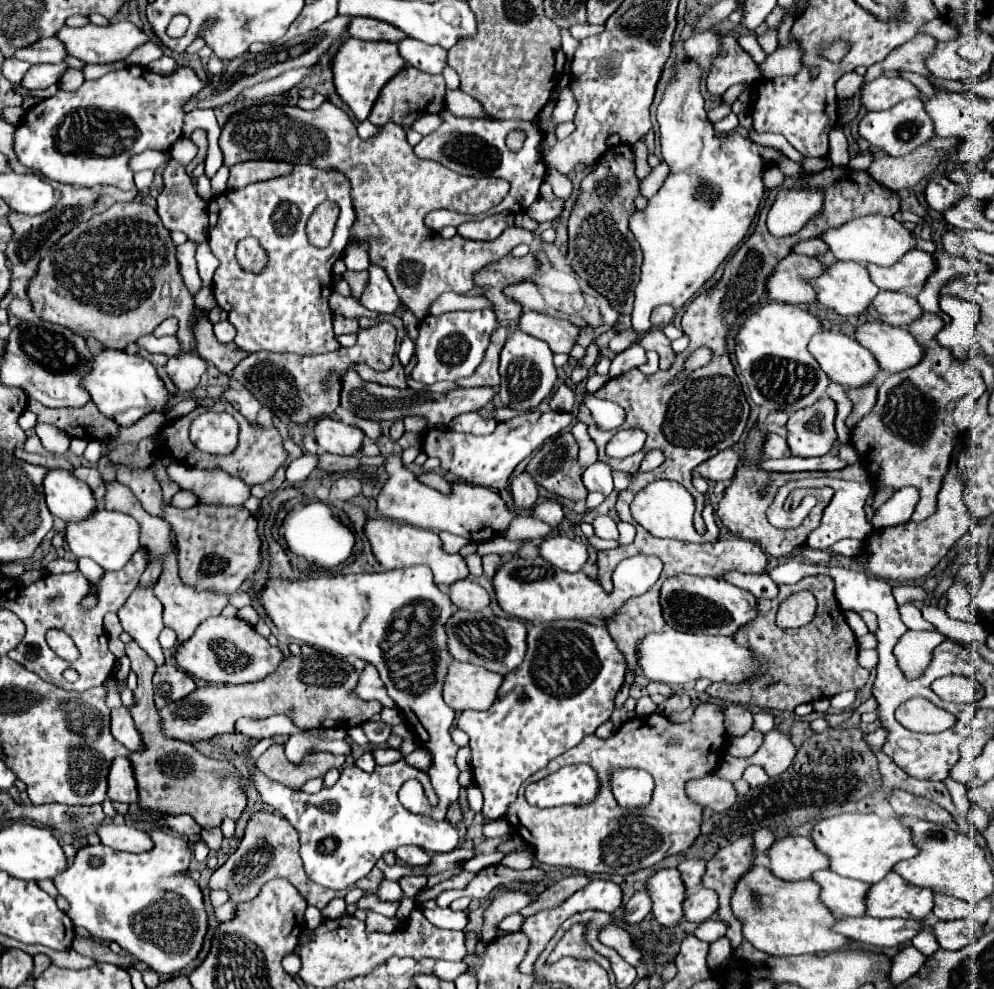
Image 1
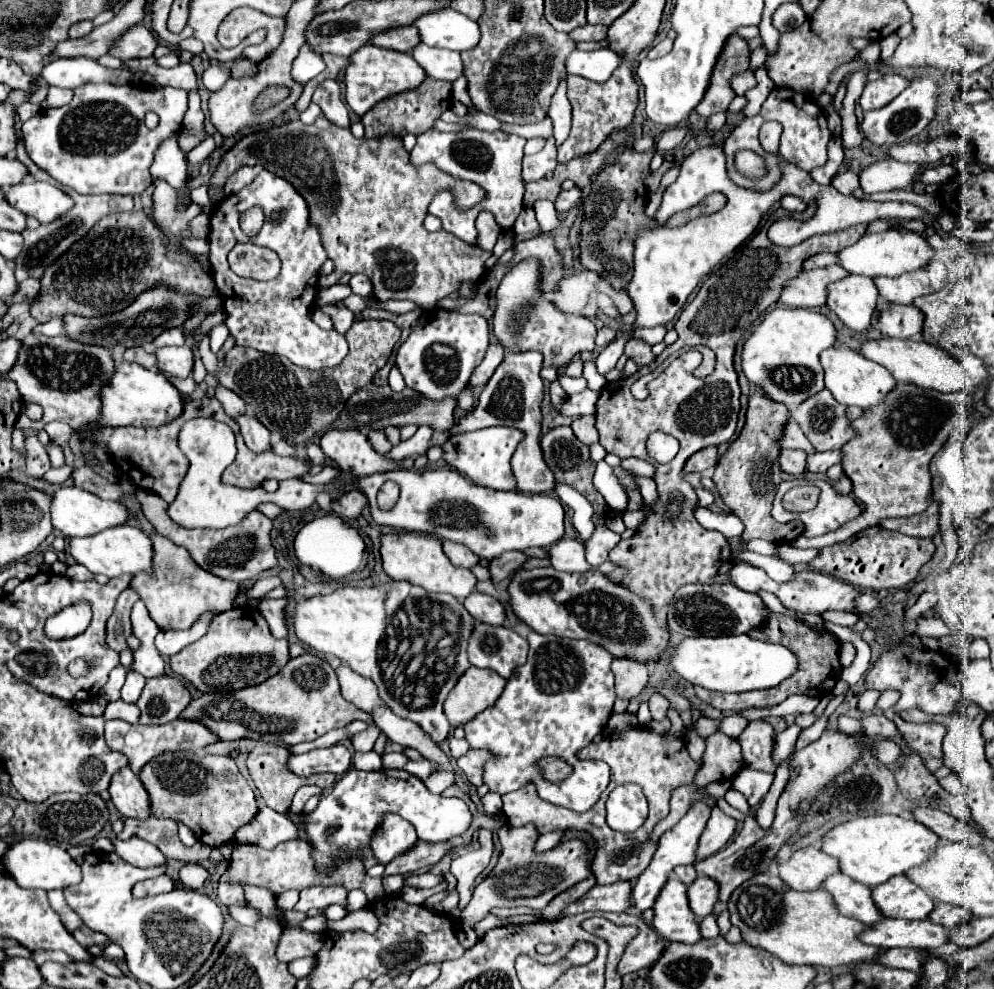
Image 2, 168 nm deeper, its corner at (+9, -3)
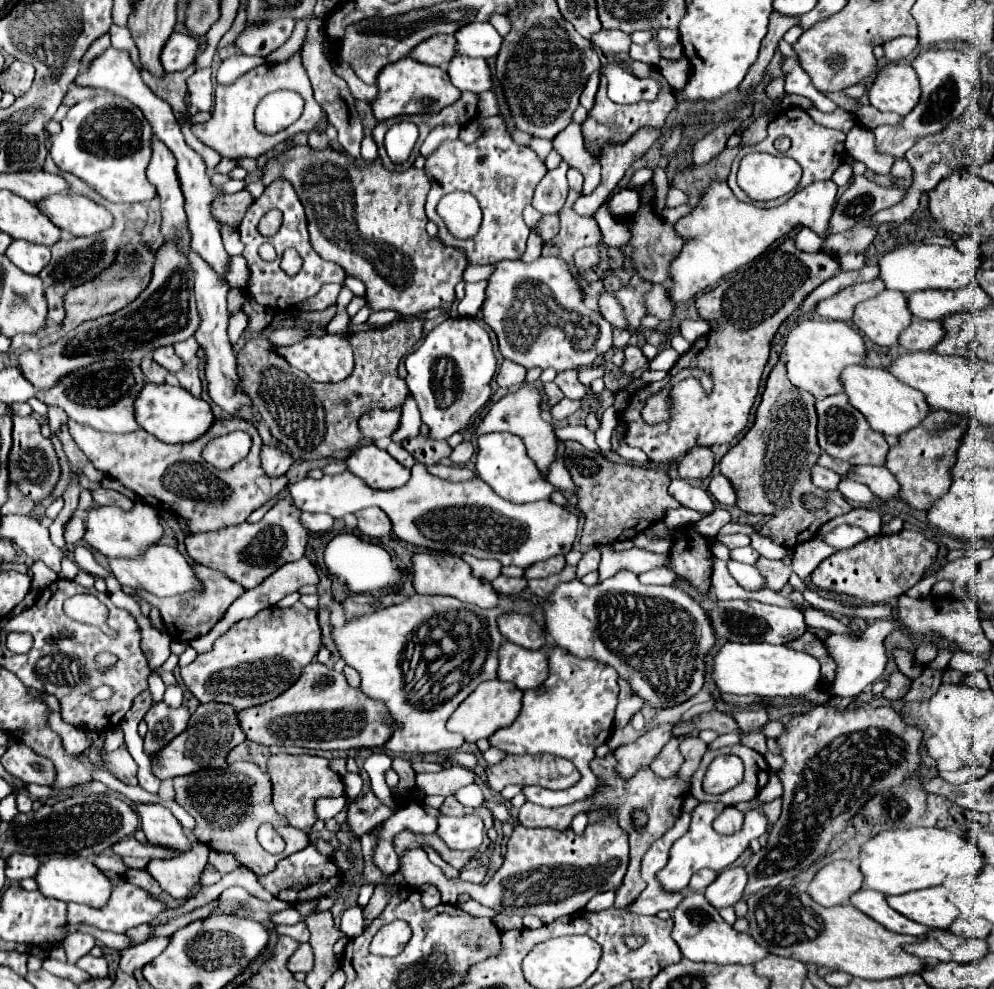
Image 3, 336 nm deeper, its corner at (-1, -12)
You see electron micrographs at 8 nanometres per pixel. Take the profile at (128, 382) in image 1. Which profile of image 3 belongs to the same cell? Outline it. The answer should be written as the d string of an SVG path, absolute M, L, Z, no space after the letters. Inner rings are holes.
M145 384L145 388L137 396L135 412L137 412L137 422L141 424L143 430L153 434L161 442L169 444L195 442L213 426L215 420L211 406L205 400L191 396L181 386L169 386L169 384L157 384L157 386Z

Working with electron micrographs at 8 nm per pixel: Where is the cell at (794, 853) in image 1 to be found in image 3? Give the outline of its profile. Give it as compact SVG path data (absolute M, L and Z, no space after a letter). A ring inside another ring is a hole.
M831 862L823 866L813 882L809 884L809 894L823 906L849 904L849 898L861 890L863 874L857 862Z

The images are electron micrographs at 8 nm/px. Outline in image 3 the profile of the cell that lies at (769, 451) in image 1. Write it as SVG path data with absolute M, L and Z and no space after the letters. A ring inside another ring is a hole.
M819 464L813 468L813 484L821 490L837 490L837 484L841 478L835 472L829 472L827 468L821 468Z

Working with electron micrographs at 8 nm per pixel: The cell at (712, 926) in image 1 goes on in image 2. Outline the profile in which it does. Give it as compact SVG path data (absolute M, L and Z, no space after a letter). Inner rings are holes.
M707 915L703 921L699 921L699 931L701 931L701 937L717 937L719 935L719 927L717 927L717 921L713 915Z

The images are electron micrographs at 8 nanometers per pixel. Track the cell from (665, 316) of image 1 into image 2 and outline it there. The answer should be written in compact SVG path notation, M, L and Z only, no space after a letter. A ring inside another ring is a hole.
M657 325L657 327L651 327L651 329L639 329L635 331L635 337L647 341L649 345L655 345L655 343L661 343L663 337L665 337L665 327L663 325Z

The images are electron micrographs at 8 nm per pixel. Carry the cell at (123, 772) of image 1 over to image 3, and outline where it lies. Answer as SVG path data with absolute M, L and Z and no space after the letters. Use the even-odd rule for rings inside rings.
M137 804L137 814L151 844L177 852L191 850L191 840L185 836L179 820L167 808L159 804Z

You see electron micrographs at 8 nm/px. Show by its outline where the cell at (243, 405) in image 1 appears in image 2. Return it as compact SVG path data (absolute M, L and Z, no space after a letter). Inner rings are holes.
M241 413L235 417L239 429L241 429L241 435L245 439L245 445L255 451L255 453L261 453L261 451L267 451L271 449L271 441L269 441L269 429L259 423L253 415L249 413Z

